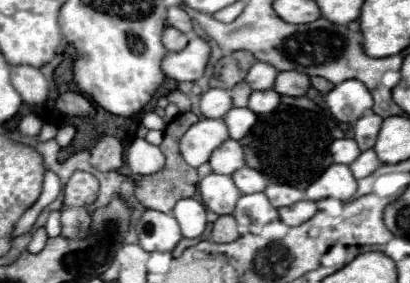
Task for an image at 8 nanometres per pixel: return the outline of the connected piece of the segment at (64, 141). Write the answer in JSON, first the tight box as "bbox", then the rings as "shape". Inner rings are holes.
{"bbox":[57,125,77,147],"shape":[[[65,125],[65,127],[61,127],[59,129],[59,133],[57,133],[57,143],[61,145],[61,147],[67,147],[69,143],[71,143],[71,139],[75,137],[75,133],[77,133],[77,129],[73,127],[73,125]]]}

